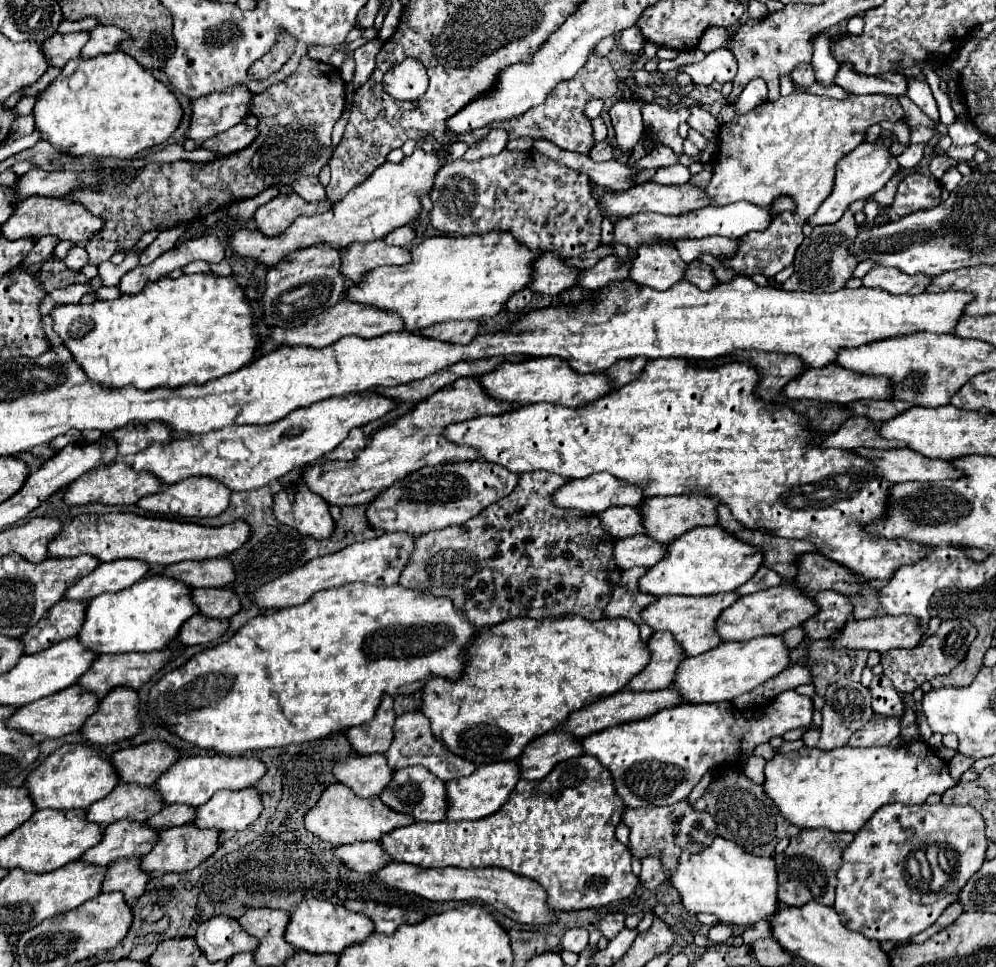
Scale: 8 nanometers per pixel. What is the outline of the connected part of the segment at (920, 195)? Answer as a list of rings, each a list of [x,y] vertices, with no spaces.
[[[911,174],[899,182],[893,204],[879,206],[879,216],[887,216],[889,222],[893,222],[921,208],[933,208],[939,202],[941,202],[939,182],[923,174]]]

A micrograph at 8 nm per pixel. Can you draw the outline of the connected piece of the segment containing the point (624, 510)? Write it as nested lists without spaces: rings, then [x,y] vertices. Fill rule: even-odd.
[[[613,506],[613,510],[603,510],[597,514],[601,520],[601,528],[615,538],[627,538],[635,534],[643,534],[639,510],[631,506]]]

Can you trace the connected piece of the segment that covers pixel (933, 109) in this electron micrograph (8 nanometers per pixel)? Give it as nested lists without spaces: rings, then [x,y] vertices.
[[[925,80],[917,82],[909,82],[909,90],[907,90],[907,96],[933,120],[933,122],[939,122],[939,112],[937,112],[937,104],[935,104],[935,98],[931,94],[931,88]]]

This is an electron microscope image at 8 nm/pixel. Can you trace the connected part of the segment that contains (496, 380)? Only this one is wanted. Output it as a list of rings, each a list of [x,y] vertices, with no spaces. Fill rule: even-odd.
[[[555,356],[529,358],[523,362],[503,362],[497,370],[477,376],[477,380],[487,396],[501,402],[507,400],[515,406],[551,402],[567,408],[577,408],[601,398],[603,394],[615,388],[605,374],[577,374],[567,366],[563,358],[555,358]]]

